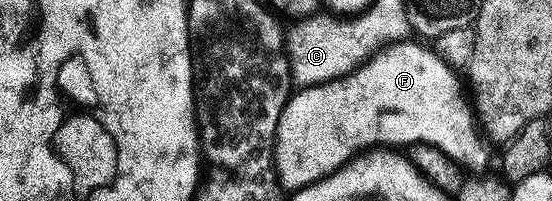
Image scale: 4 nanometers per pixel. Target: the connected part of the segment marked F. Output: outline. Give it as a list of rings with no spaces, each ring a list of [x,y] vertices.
[[[402,40],[400,42],[394,42],[393,45],[378,50],[372,58],[366,58],[356,70],[353,70],[350,74],[343,75],[341,78],[336,78],[330,82],[324,82],[318,86],[306,86],[298,89],[296,91],[298,94],[295,95],[289,103],[286,101],[284,105],[282,105],[281,115],[277,121],[277,129],[275,131],[275,137],[277,137],[277,146],[275,145],[275,169],[278,175],[285,176],[285,173],[290,169],[290,176],[297,178],[301,174],[301,170],[297,166],[333,166],[332,168],[347,166],[362,152],[372,151],[369,150],[372,146],[379,146],[375,148],[401,148],[397,146],[405,146],[404,148],[409,148],[414,144],[434,146],[439,152],[445,154],[450,161],[456,163],[458,167],[464,168],[466,171],[468,171],[467,169],[473,170],[469,172],[484,171],[481,169],[483,169],[489,162],[489,150],[485,147],[485,142],[481,139],[480,132],[477,131],[478,119],[475,117],[474,107],[471,105],[467,94],[467,99],[465,99],[465,94],[461,91],[461,82],[457,79],[458,71],[450,66],[448,62],[442,60],[436,52],[430,49],[430,47],[428,50],[427,47],[420,46],[420,44],[425,45],[420,41],[417,41],[418,43],[409,41],[410,40]]]

